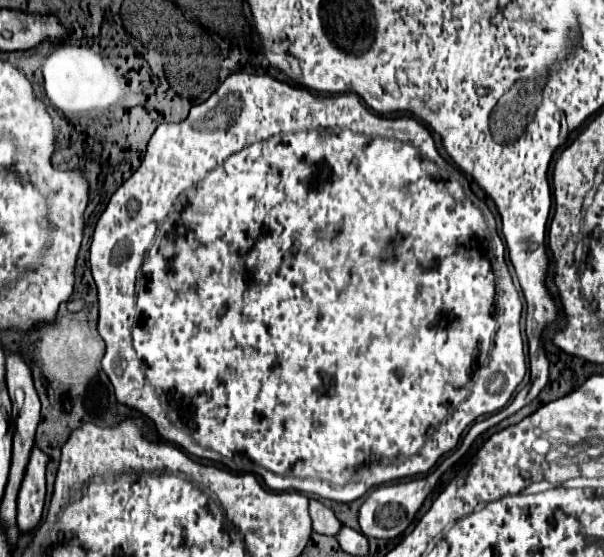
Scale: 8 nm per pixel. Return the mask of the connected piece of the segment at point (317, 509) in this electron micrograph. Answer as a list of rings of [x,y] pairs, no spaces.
[[[316,499],[310,501],[310,513],[312,513],[312,525],[314,525],[314,531],[316,533],[336,537],[338,531],[342,529],[342,523],[336,519],[334,511],[328,509],[326,505],[322,505]]]

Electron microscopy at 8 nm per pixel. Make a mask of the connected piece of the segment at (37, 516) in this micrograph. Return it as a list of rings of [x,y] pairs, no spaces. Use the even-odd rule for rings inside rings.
[[[34,447],[18,493],[18,527],[22,533],[32,531],[42,519],[46,499],[44,471],[46,471],[46,455],[38,447]]]

